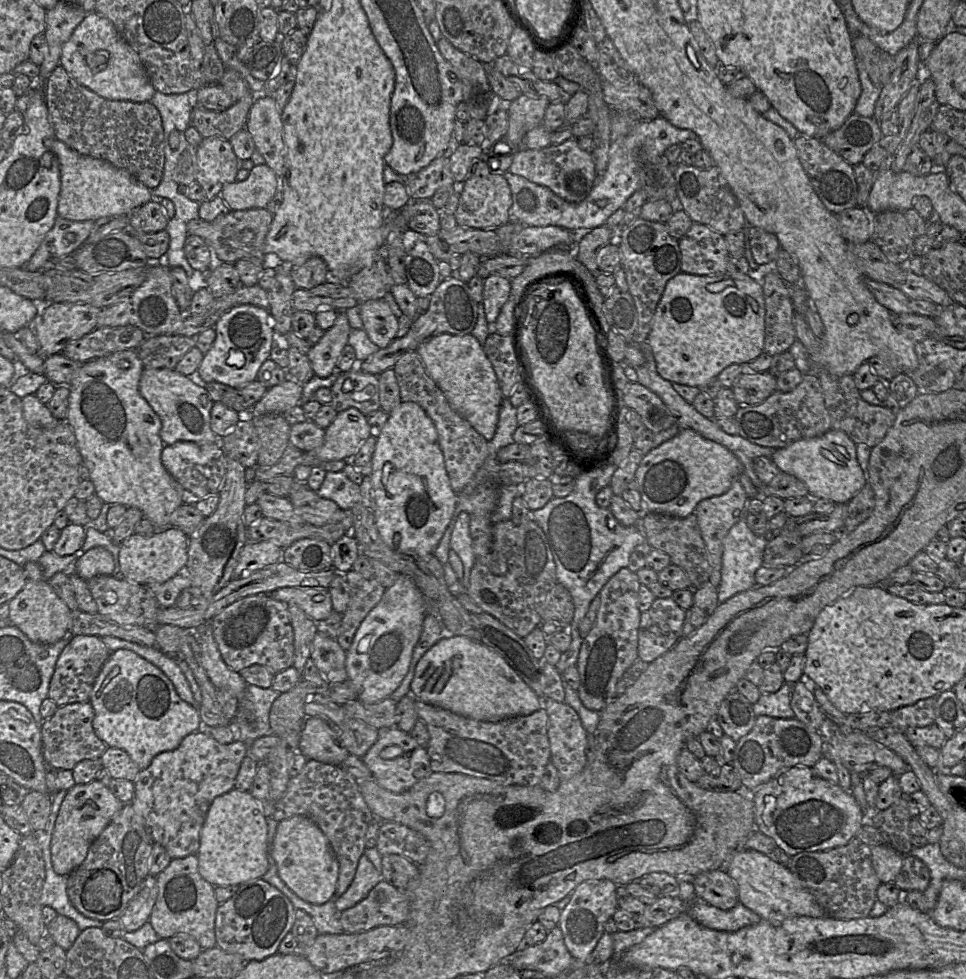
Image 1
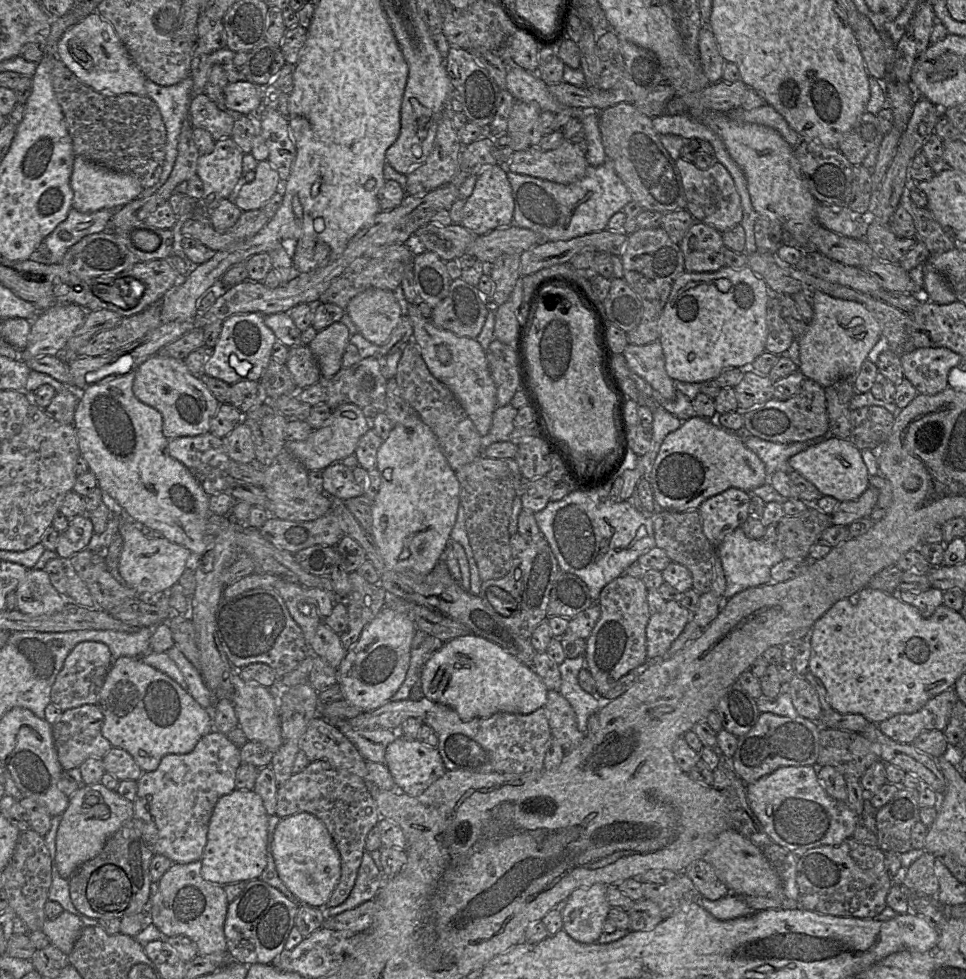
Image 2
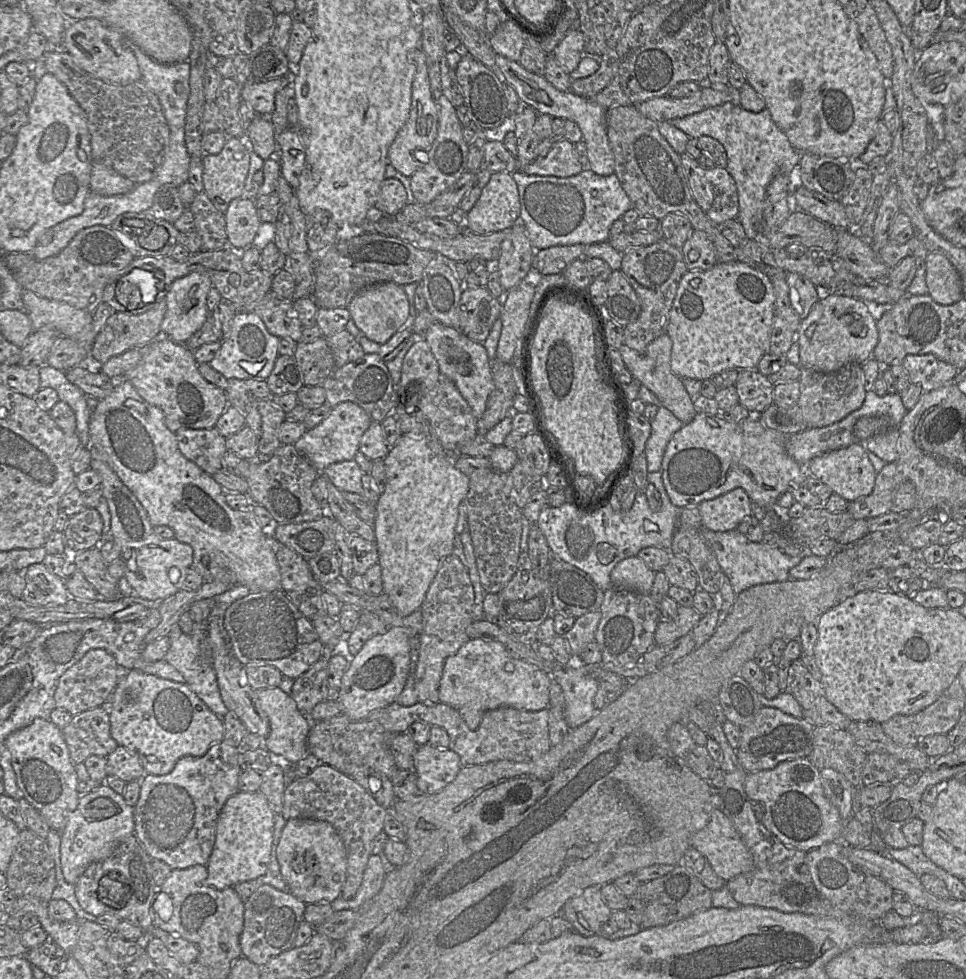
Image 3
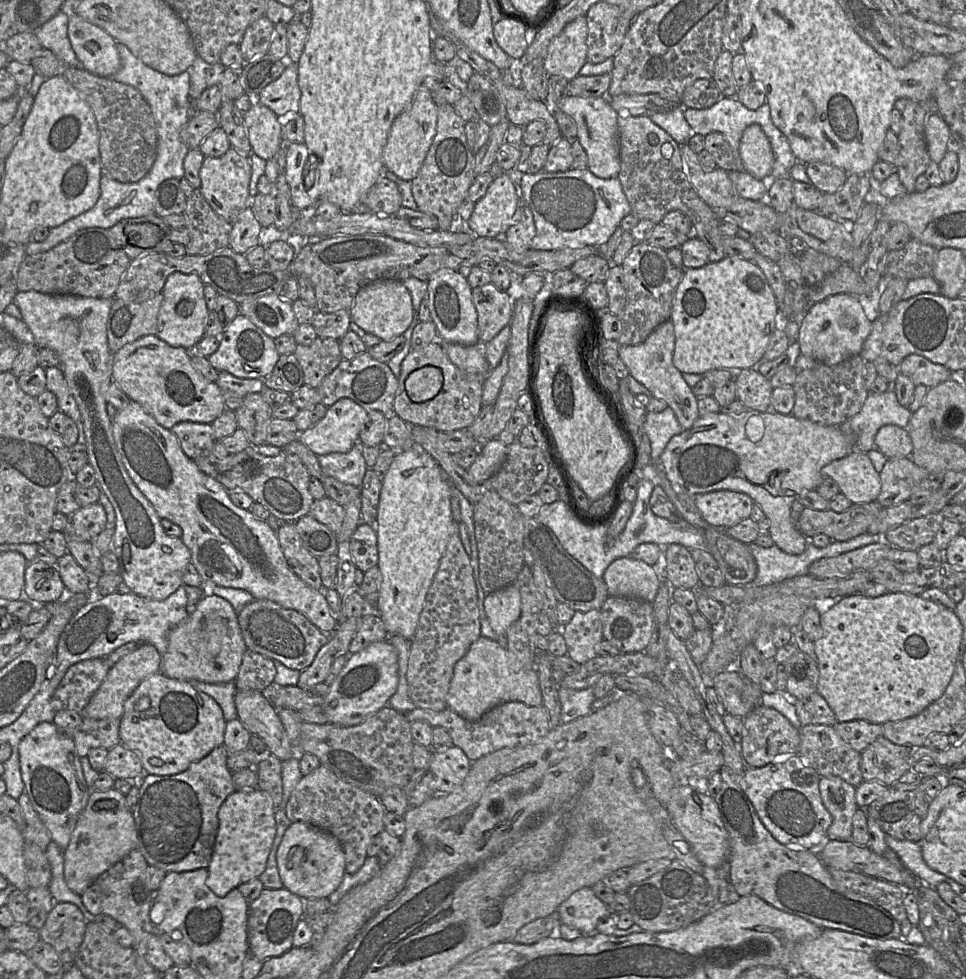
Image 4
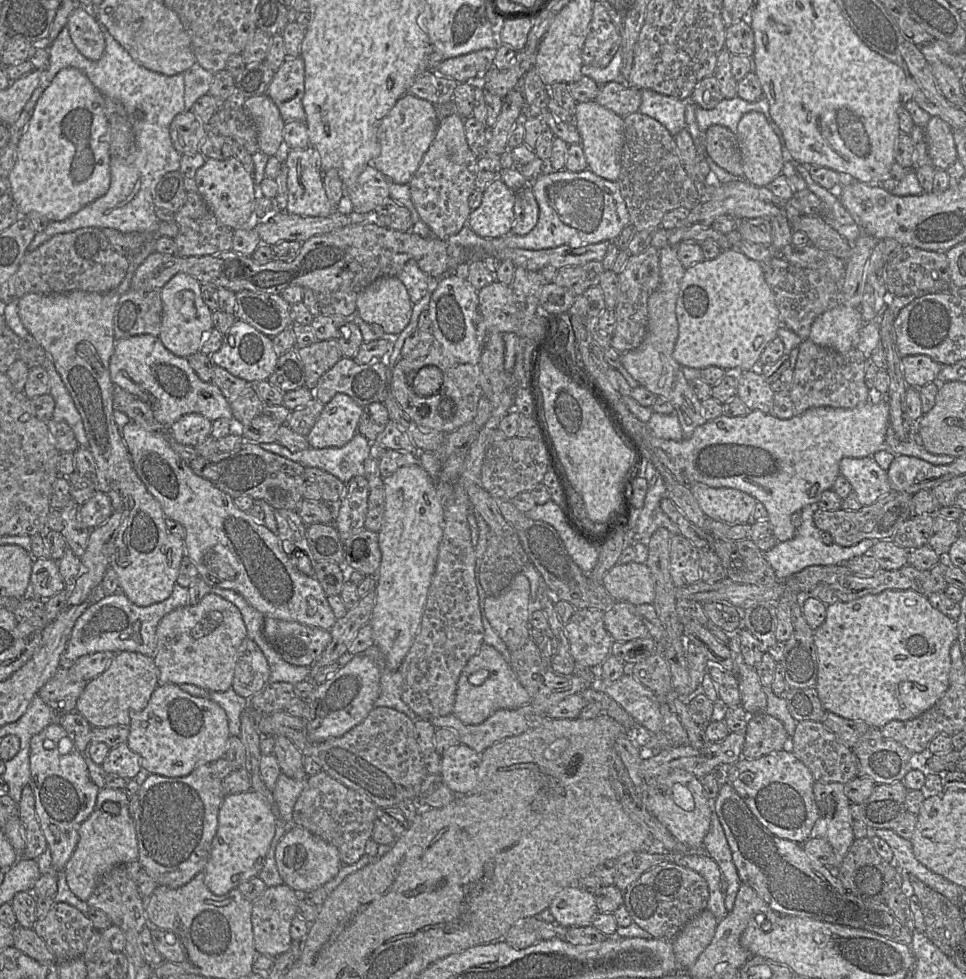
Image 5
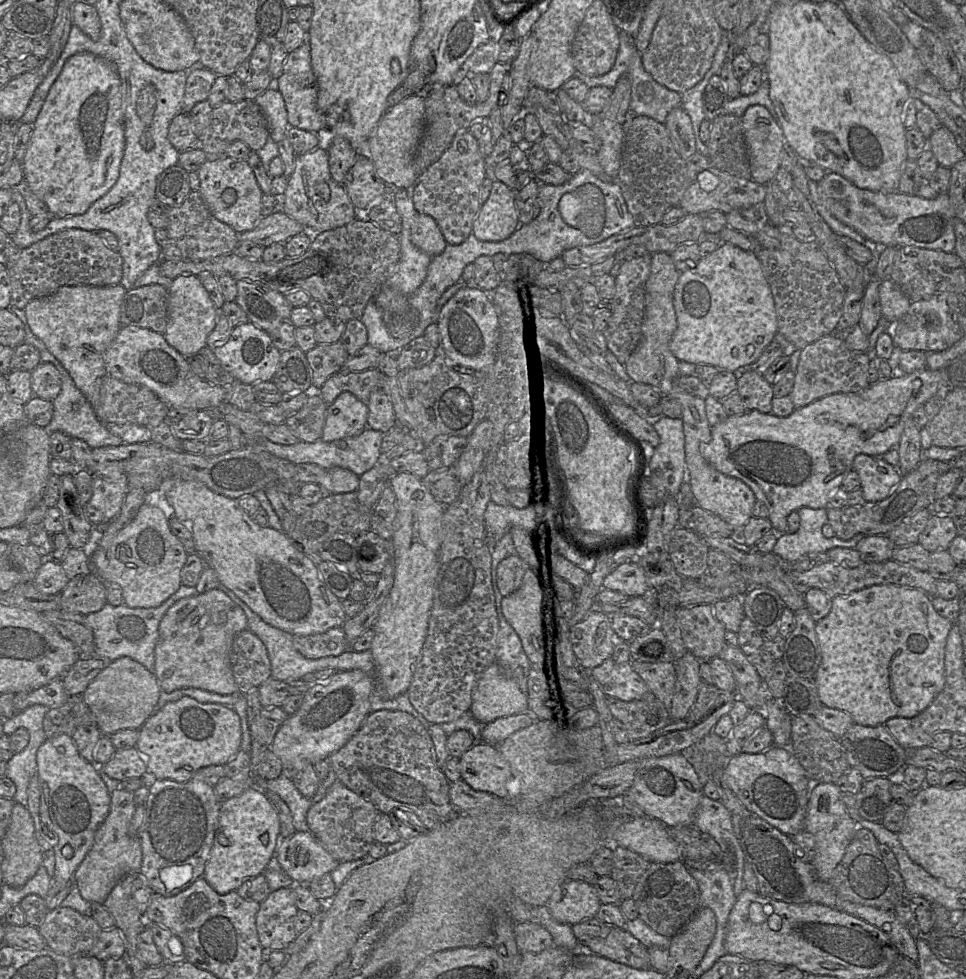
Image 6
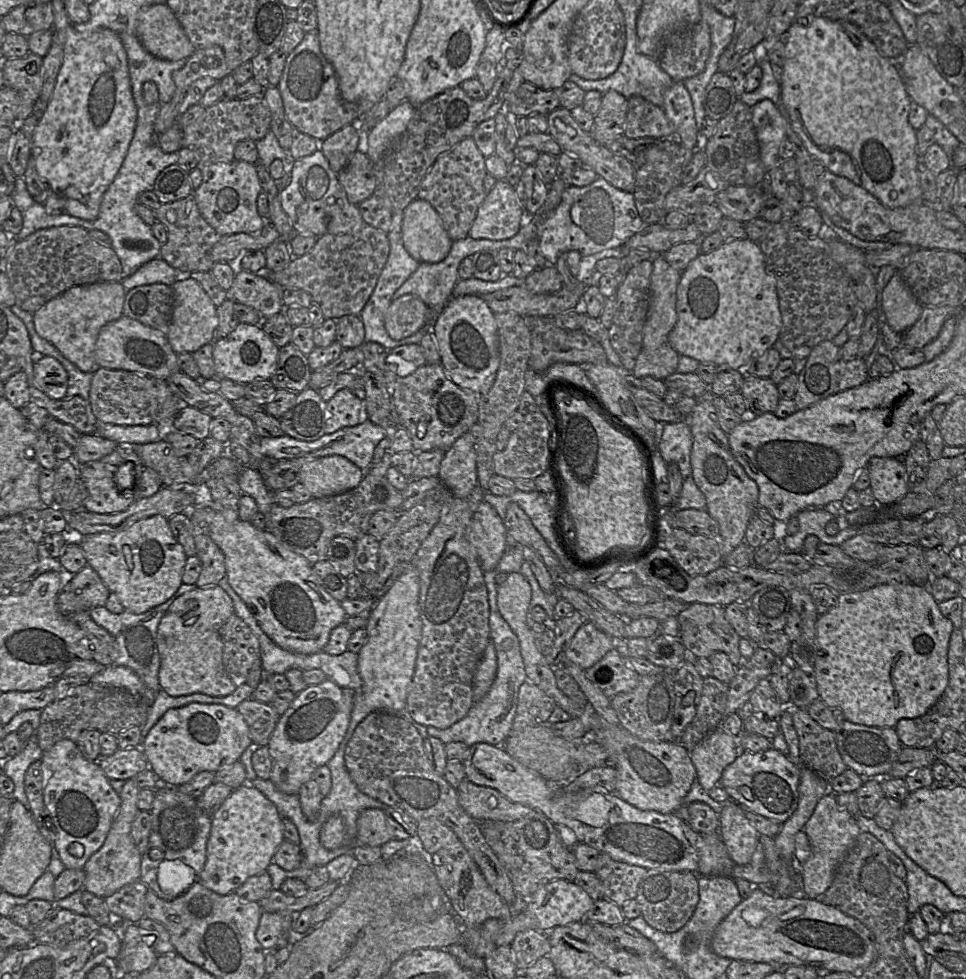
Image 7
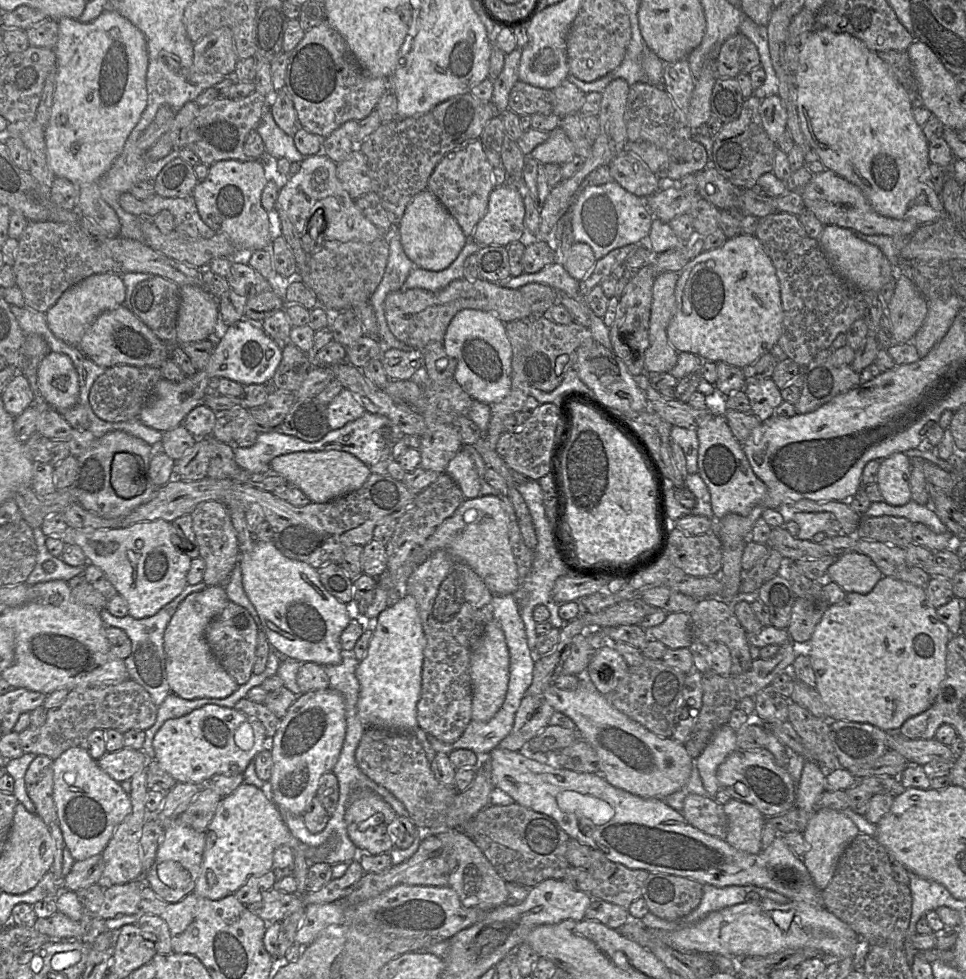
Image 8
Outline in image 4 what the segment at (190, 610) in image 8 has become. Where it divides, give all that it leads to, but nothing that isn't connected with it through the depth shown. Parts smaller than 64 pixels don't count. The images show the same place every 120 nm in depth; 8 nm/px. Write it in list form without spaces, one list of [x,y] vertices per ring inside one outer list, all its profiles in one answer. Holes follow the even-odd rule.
[[[206,594],[198,602],[196,610],[169,632],[160,672],[183,681],[197,680],[211,684],[233,682],[246,649],[237,613],[232,605],[224,598]]]

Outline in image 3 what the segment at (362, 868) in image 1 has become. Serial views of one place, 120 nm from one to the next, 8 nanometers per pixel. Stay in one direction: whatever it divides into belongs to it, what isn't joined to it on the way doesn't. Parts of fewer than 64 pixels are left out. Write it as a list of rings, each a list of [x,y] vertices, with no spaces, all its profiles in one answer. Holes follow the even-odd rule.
[[[379,855],[369,857],[366,869],[364,871],[362,883],[355,896],[351,899],[338,897],[330,904],[335,911],[357,910],[364,903],[371,900],[381,890],[384,879],[387,875],[387,869],[384,867]]]

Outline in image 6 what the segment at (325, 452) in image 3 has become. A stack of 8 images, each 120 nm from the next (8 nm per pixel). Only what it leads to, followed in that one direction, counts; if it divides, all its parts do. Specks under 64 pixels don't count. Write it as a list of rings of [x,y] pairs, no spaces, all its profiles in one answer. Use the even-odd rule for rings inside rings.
[[[348,391],[327,407],[321,440],[334,441],[359,435],[367,425],[368,407]]]

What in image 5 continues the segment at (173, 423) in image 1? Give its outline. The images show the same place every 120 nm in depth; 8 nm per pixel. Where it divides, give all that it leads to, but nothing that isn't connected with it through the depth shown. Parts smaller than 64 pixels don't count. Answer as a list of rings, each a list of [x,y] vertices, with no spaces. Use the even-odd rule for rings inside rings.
[[[150,334],[136,335],[115,342],[110,358],[110,378],[115,386],[126,390],[149,405],[154,418],[163,426],[170,427],[176,420],[186,414],[196,413],[210,421],[219,418],[232,420],[230,402],[214,384],[203,382],[198,378],[185,357],[179,357],[167,350],[158,336]]]

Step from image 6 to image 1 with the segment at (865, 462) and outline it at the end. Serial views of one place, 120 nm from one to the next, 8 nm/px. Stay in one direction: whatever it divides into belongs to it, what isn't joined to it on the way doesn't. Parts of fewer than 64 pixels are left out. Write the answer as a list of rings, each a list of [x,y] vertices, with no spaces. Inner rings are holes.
[[[830,429],[818,437],[776,449],[771,460],[782,472],[802,481],[812,499],[847,504],[867,484],[865,473],[857,461],[856,445],[845,432]]]

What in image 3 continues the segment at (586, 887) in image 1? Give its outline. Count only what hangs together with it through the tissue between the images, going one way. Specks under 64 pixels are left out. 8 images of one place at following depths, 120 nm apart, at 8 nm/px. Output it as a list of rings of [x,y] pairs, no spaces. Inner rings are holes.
[[[590,886],[586,888],[568,900],[562,909],[562,915],[571,923],[573,931],[585,937],[597,935],[602,925],[610,919],[611,913],[612,910],[603,900],[600,886]]]

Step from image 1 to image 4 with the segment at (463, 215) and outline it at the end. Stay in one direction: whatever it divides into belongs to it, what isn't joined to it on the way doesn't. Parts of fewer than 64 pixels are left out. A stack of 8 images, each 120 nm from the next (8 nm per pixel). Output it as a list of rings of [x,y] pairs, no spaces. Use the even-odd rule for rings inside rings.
[[[504,173],[492,181],[485,195],[475,203],[468,226],[479,237],[502,238],[513,223],[519,202],[515,177]]]

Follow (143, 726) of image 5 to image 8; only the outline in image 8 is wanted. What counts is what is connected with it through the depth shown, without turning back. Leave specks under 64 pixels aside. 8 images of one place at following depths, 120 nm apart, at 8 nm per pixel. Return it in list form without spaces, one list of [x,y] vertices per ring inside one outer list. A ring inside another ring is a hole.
[[[208,704],[185,716],[164,722],[153,739],[154,760],[177,783],[193,783],[203,787],[214,775],[243,774],[255,756],[266,749],[269,743],[270,739],[266,736],[265,728],[258,719],[234,708]]]

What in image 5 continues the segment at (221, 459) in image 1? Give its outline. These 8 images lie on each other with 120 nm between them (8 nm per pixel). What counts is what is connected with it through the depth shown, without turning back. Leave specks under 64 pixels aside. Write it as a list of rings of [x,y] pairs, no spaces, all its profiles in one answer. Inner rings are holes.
[[[190,413],[176,420],[169,431],[178,443],[194,447],[211,434],[211,428],[212,421],[200,414]]]

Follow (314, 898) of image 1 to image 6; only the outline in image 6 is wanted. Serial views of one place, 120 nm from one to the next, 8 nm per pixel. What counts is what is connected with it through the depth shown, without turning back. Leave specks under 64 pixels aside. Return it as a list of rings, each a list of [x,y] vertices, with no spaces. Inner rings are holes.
[[[309,830],[296,831],[292,836],[284,838],[276,857],[283,872],[294,880],[296,885],[308,884],[329,874],[339,864]]]

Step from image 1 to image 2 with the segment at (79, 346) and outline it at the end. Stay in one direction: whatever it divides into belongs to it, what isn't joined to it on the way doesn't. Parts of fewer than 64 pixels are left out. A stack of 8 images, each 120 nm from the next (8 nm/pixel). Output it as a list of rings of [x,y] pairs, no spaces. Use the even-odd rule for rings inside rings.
[[[159,302],[148,306],[138,314],[123,317],[114,328],[97,333],[78,350],[78,356],[97,357],[112,354],[137,341],[161,324],[161,303]]]

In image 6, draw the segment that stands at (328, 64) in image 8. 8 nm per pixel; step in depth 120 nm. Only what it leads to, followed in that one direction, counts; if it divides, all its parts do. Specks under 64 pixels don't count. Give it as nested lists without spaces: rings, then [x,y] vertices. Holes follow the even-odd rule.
[[[309,41],[290,52],[283,64],[281,74],[276,79],[277,89],[281,92],[287,109],[290,126],[317,132],[328,128],[325,116],[317,107],[318,86],[311,66],[311,50]]]

